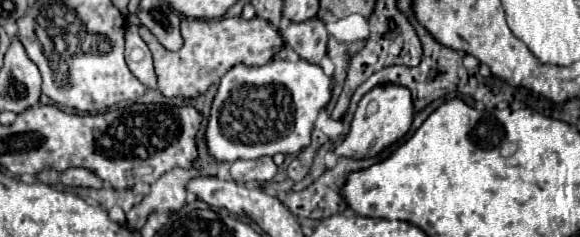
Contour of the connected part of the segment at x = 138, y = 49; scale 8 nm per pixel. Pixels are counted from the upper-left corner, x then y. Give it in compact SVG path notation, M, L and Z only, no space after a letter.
M127 25L125 31L125 59L129 71L149 89L157 89L157 77L153 69L153 55L145 41L139 37L137 25Z

